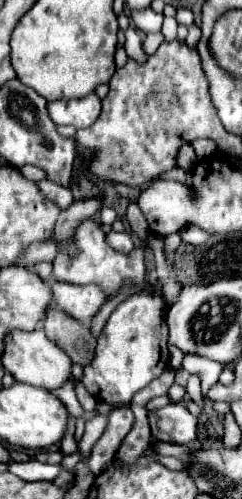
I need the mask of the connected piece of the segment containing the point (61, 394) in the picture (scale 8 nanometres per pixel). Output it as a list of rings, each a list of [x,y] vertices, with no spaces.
[[[68,381],[62,387],[54,390],[53,393],[67,407],[69,414],[75,418],[84,417],[87,419],[89,415],[96,414],[93,412],[84,412],[74,392],[74,385],[72,381]]]

